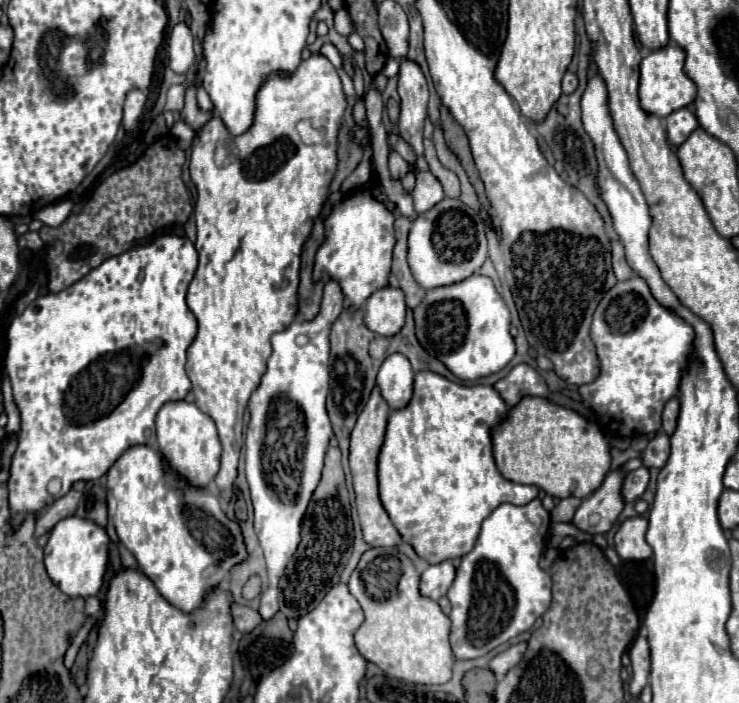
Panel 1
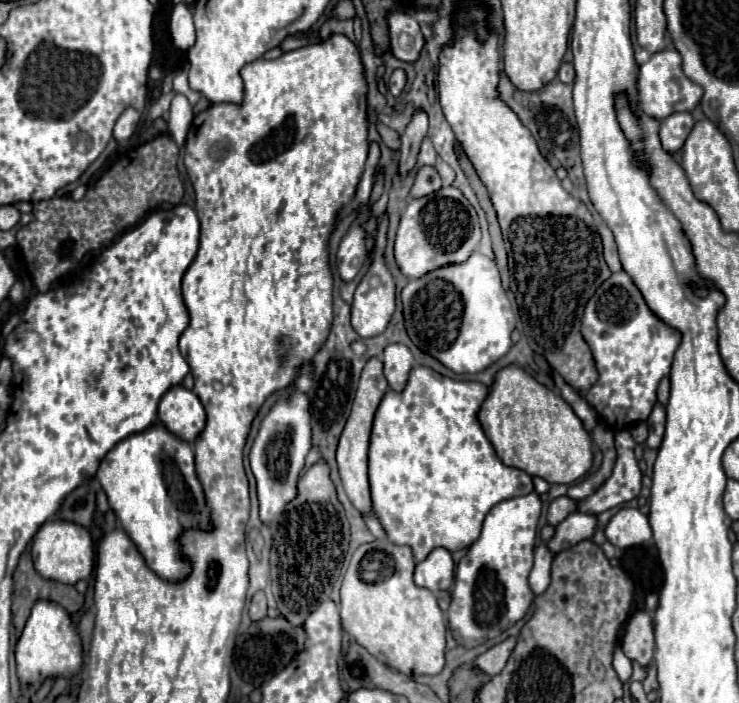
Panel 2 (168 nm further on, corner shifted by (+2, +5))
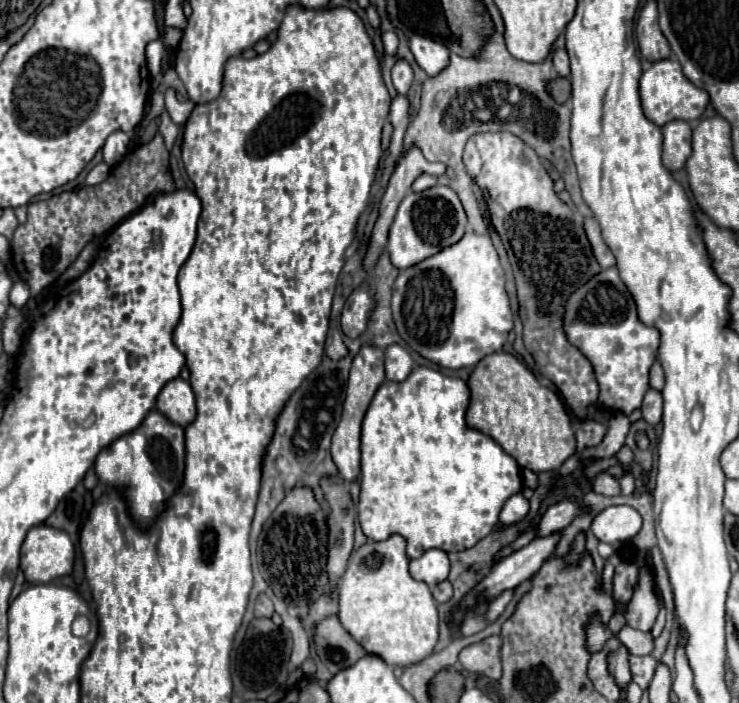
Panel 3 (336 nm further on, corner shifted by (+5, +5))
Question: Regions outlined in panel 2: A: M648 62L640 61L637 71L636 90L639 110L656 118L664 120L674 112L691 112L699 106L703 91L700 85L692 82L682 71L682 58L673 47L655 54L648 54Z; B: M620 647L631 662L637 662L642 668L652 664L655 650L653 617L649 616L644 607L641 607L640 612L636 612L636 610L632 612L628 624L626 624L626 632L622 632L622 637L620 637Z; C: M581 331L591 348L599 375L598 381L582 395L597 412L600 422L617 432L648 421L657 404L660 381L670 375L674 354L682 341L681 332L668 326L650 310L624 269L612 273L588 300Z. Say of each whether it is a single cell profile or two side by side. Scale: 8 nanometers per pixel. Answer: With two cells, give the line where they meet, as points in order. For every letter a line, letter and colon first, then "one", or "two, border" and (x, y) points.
A: one
B: one
C: one

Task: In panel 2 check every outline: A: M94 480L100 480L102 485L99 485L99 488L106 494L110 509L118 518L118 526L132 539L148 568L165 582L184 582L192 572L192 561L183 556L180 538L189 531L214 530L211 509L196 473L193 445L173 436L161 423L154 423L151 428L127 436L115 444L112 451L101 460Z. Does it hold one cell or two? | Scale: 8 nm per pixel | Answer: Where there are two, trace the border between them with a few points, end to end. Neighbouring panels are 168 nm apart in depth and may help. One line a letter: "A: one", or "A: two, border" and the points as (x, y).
A: one

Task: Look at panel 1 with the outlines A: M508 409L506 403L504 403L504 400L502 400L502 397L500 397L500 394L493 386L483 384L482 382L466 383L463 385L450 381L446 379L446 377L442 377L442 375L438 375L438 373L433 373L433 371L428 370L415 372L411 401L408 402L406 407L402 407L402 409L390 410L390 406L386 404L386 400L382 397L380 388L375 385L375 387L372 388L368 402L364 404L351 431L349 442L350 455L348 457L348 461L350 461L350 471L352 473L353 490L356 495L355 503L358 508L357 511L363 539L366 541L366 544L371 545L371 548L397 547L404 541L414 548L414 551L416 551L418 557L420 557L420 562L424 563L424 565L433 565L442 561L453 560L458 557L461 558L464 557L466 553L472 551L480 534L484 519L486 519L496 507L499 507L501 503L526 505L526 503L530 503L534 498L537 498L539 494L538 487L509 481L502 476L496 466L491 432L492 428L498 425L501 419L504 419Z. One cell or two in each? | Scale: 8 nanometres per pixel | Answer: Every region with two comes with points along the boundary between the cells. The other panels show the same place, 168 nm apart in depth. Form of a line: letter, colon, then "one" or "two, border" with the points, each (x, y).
A: two, border (392, 411), (387, 417), (383, 440), (377, 457), (377, 488), (379, 501), (403, 540)

